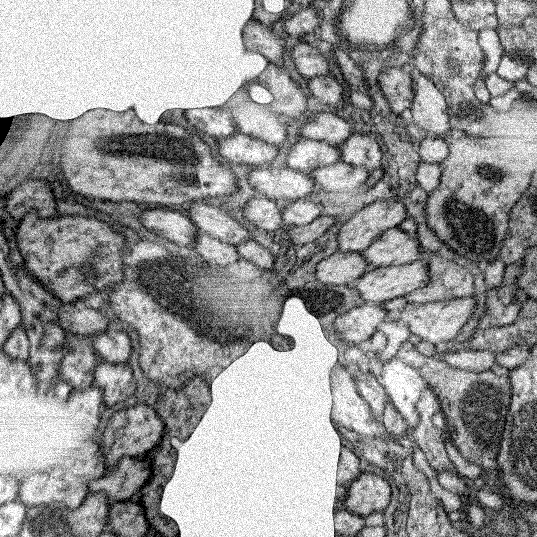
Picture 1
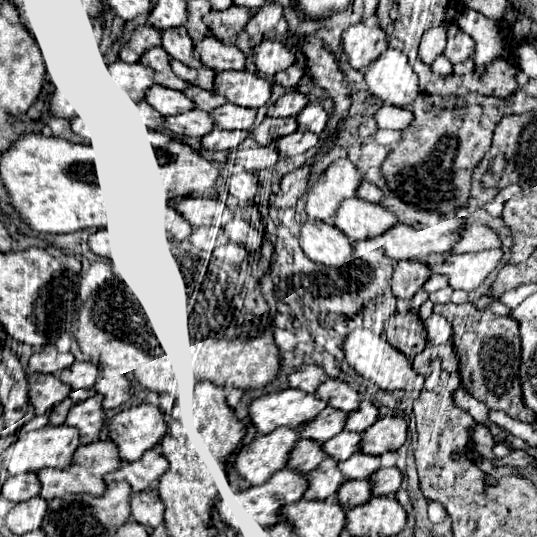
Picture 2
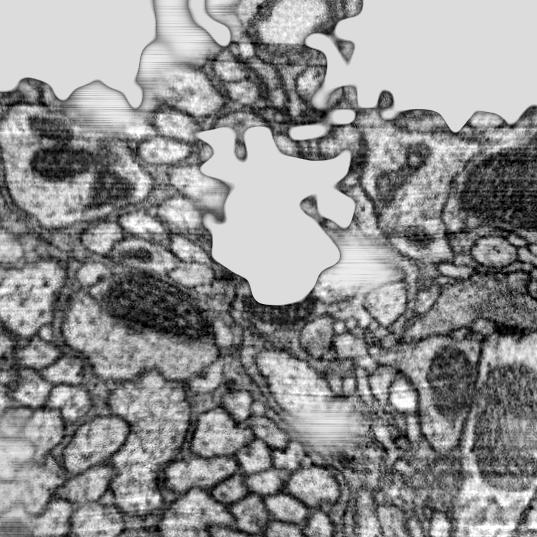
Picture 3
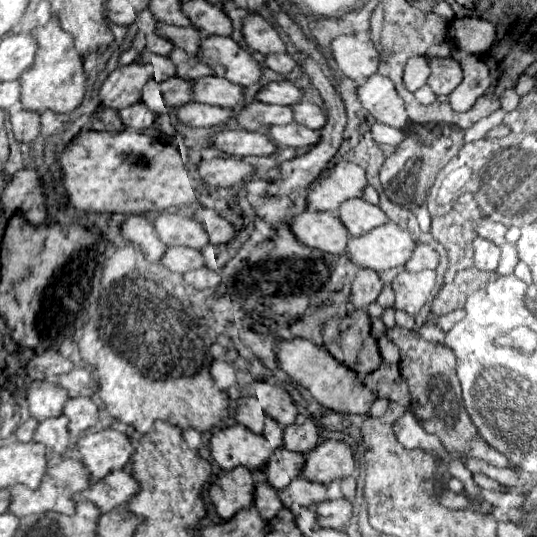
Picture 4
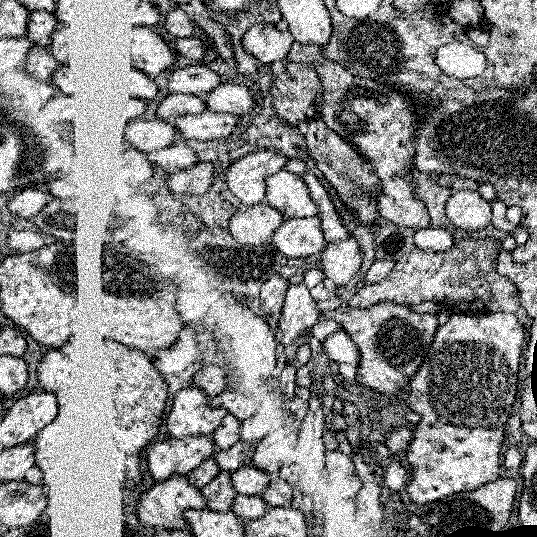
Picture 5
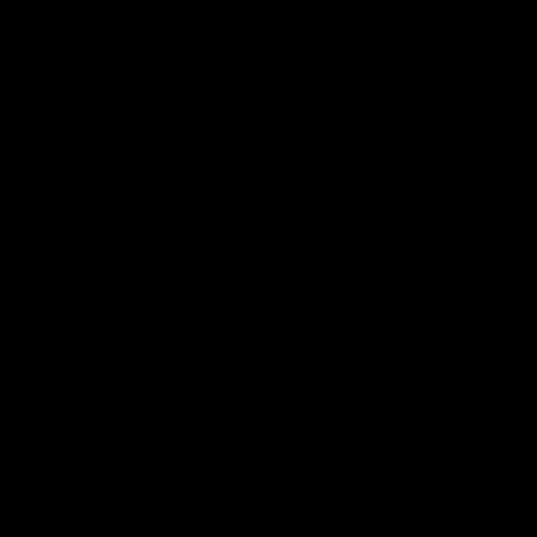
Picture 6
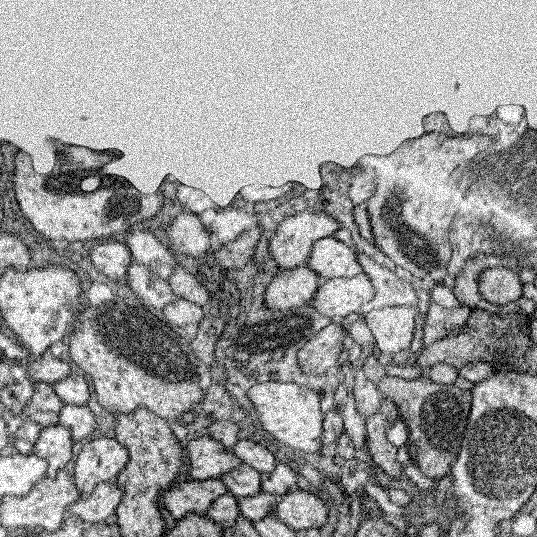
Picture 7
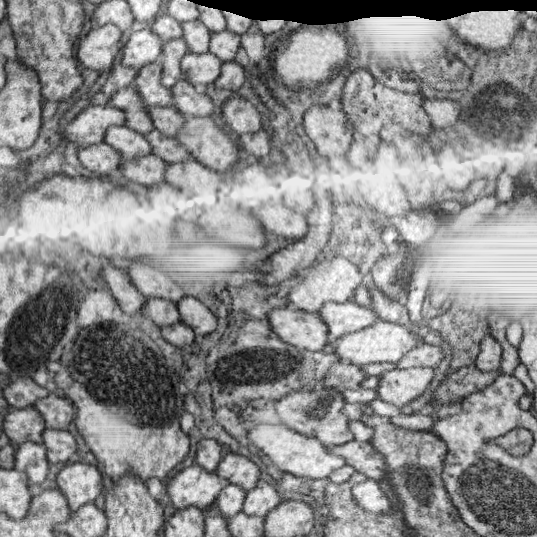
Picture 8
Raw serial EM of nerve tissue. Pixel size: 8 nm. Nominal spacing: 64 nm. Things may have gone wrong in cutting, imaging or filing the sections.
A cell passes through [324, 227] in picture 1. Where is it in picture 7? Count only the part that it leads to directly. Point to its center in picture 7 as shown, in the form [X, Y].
[239, 252]

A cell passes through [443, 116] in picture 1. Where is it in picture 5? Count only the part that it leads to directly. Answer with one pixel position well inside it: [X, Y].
[301, 6]

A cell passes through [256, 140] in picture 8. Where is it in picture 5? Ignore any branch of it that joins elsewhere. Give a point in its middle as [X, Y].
[193, 48]

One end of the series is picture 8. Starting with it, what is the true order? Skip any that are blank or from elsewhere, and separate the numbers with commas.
8, 4, 2, 1, 7, 3, 5

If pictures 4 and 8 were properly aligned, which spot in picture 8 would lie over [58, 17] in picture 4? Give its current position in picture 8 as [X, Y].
[25, 47]

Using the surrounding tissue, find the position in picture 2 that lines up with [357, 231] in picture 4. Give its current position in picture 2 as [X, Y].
[366, 237]

